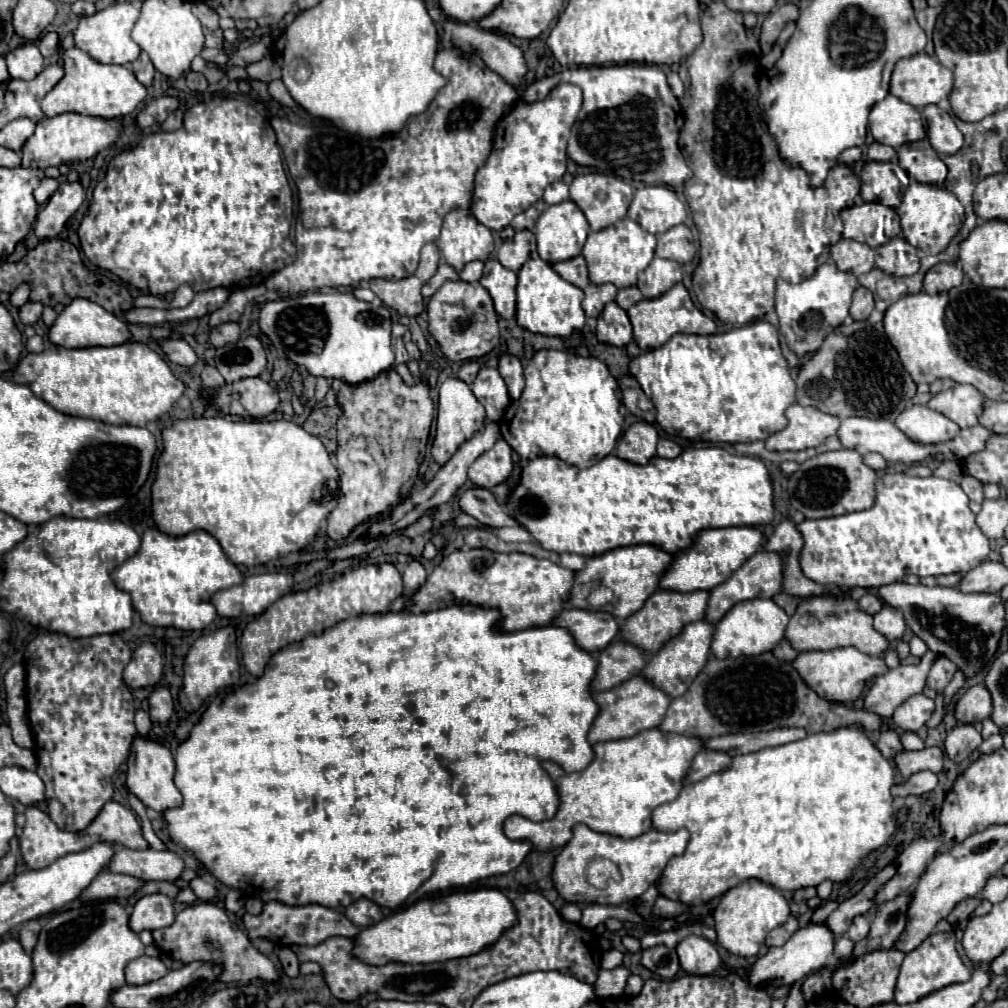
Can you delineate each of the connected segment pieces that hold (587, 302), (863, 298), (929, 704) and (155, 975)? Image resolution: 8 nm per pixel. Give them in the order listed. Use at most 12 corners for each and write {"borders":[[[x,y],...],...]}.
{"borders":[[[612,284],[584,288],[586,316],[598,316],[616,298]],[[864,286],[854,290],[852,320],[866,320],[874,310],[874,294]],[[924,694],[896,708],[894,722],[916,732],[934,714]],[[140,956],[126,966],[128,984],[154,982],[168,974],[160,958]]]}

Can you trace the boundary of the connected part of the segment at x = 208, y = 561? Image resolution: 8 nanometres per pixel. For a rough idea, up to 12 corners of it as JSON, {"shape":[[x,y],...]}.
{"shape":[[156,528],[112,578],[150,626],[204,630],[244,574],[204,530]]}

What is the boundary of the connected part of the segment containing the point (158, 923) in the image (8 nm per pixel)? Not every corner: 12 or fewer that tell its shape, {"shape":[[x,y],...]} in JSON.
{"shape":[[164,894],[142,896],[134,904],[134,932],[172,926],[174,902]]}

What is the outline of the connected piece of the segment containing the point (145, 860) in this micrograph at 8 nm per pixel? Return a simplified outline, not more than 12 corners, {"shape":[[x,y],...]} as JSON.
{"shape":[[118,850],[110,872],[174,882],[184,860],[170,850]]}

